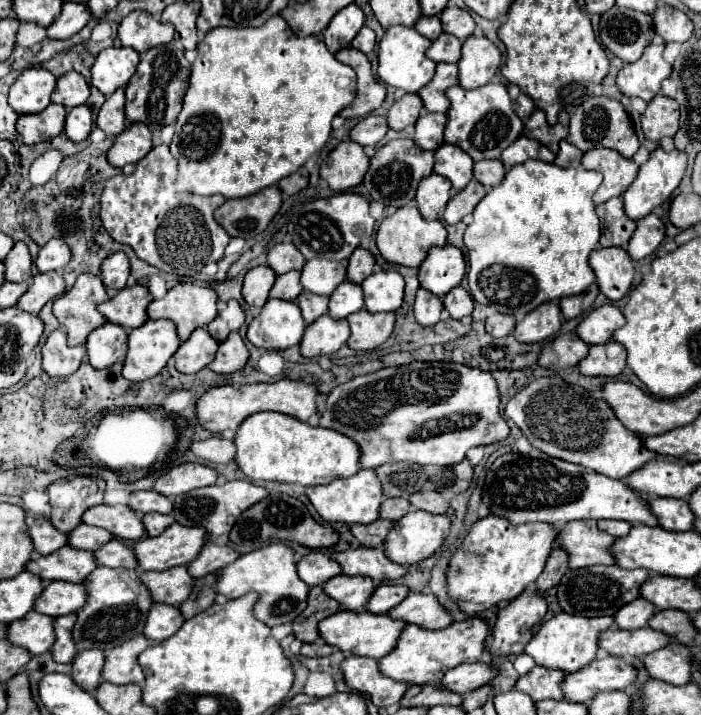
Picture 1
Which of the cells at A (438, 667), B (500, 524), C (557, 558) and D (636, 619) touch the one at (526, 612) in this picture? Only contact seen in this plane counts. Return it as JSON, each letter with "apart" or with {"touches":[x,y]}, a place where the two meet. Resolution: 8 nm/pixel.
{"A":{"touches":[487,641]},"B":{"touches":[517,595]},"C":{"touches":[538,590]},"D":"apart"}

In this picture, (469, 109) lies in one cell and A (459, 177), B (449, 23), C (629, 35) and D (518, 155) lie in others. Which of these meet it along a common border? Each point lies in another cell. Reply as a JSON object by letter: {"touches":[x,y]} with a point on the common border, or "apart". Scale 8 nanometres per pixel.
{"A":{"touches":[460,149]},"B":"apart","C":"apart","D":{"touches":[509,145]}}

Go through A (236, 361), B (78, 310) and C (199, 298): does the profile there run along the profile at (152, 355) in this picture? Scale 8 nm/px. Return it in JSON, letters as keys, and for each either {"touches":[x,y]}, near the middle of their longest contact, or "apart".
{"A":"apart","B":"apart","C":{"touches":[170,321]}}

